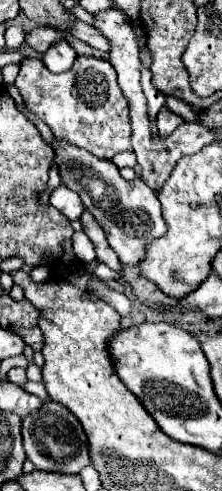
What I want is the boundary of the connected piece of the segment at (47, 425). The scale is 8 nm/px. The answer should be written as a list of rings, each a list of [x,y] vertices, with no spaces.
[[[47,400],[43,406],[51,406],[47,410],[39,410],[35,416],[27,416],[21,422],[21,436],[27,458],[35,464],[37,470],[45,472],[61,472],[61,474],[79,474],[85,466],[91,464],[87,450],[87,436],[77,416],[53,400]]]

